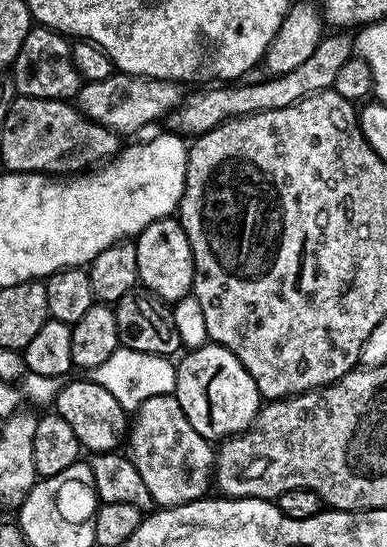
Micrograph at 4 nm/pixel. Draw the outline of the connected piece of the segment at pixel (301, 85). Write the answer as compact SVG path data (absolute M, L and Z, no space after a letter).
M344 30L333 31L318 42L314 54L310 54L306 62L294 66L294 70L286 74L269 75L268 80L260 80L257 84L232 82L227 86L204 86L201 87L204 88L201 92L192 92L189 96L187 93L177 108L168 113L167 127L177 134L195 138L212 128L217 128L220 124L225 124L227 120L235 120L237 116L249 116L266 110L282 110L282 106L290 106L303 96L313 96L316 92L335 89L338 70L342 70L342 66L346 66L346 62L353 59L353 56L353 37Z

